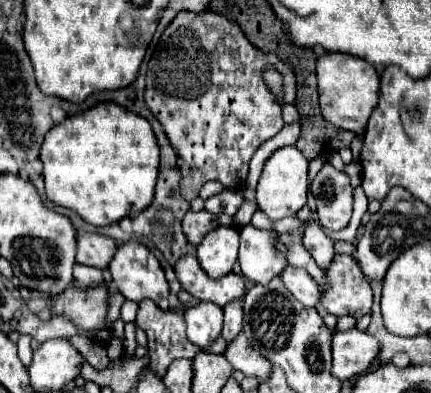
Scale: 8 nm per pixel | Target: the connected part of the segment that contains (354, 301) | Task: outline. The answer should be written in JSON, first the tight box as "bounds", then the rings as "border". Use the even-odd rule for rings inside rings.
{"bounds":[327,254,373,318],"border":[[[335,254],[327,270],[327,282],[329,282],[329,288],[327,288],[327,312],[329,314],[335,314],[335,316],[349,314],[353,318],[361,318],[363,314],[371,312],[371,304],[373,304],[371,286],[367,278],[363,276],[363,272],[359,272],[359,264],[355,262],[353,256]]]}

